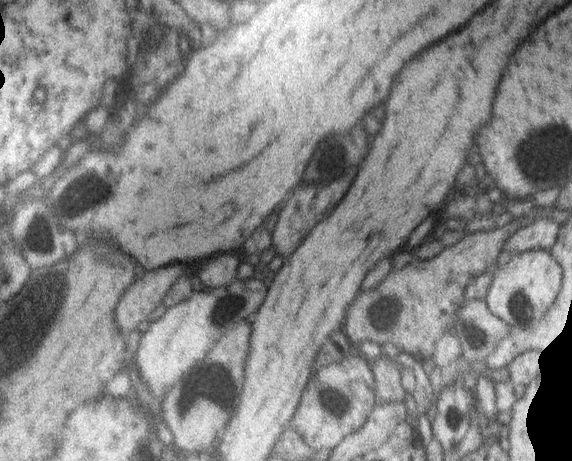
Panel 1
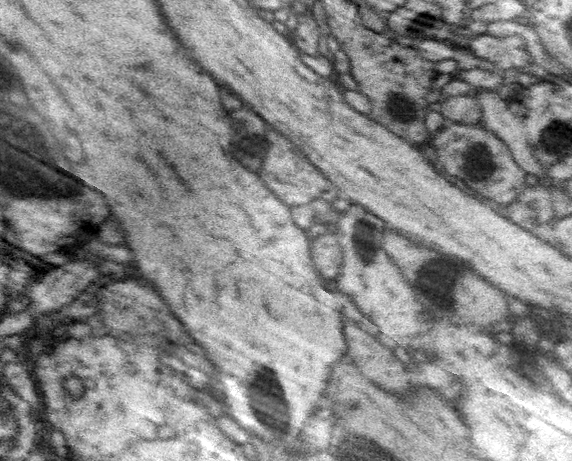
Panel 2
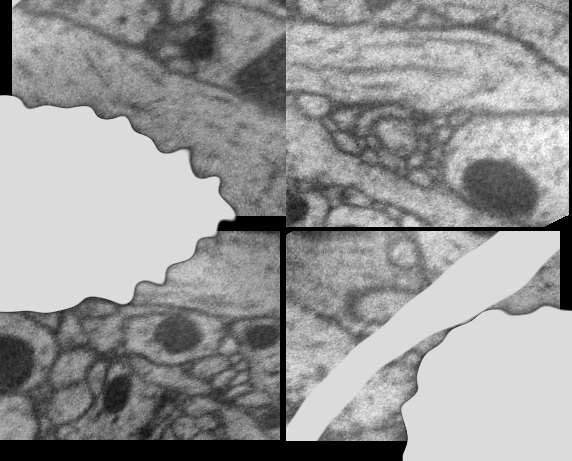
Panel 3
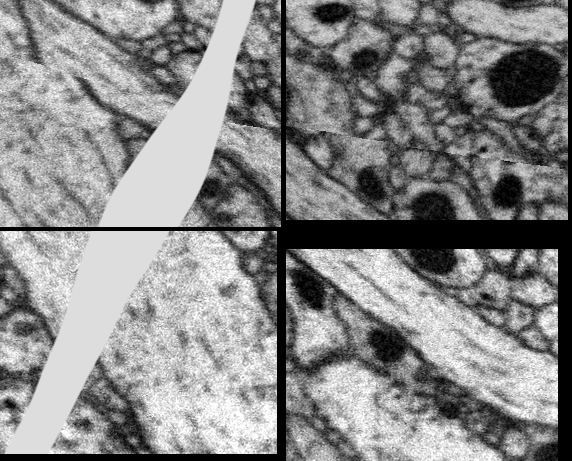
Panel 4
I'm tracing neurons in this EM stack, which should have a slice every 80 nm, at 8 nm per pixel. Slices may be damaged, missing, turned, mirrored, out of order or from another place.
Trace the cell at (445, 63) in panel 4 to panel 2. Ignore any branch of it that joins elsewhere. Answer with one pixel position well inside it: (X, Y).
(507, 8)

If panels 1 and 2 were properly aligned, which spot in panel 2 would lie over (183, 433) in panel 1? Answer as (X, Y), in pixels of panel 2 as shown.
(492, 320)

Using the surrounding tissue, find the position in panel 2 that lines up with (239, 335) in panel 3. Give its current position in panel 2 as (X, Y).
(424, 129)

